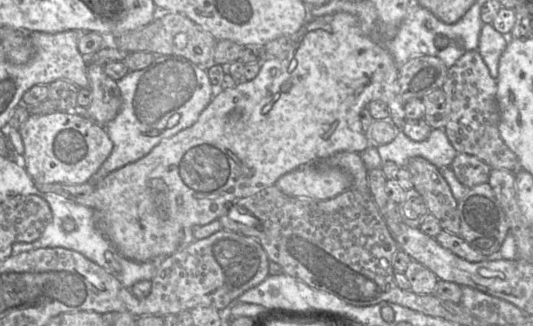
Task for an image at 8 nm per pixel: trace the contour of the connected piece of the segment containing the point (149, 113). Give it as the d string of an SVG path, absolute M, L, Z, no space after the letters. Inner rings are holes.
M157 55L150 66L129 71L117 80L122 105L117 116L106 125L106 132L113 142L113 149L87 183L97 184L110 173L146 156L162 140L193 125L214 97L214 90L207 71L188 59L177 55Z

